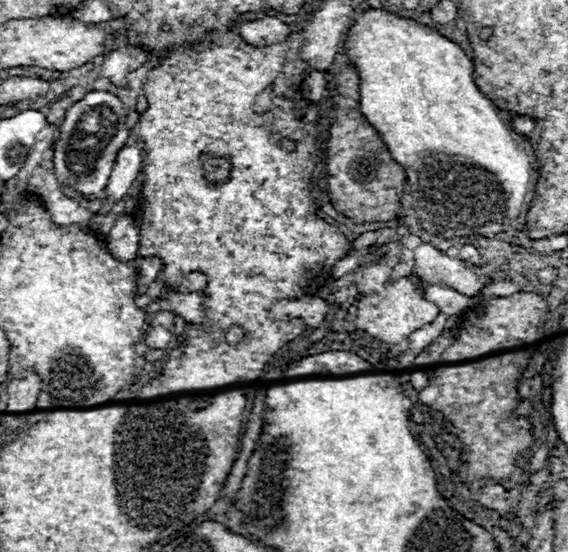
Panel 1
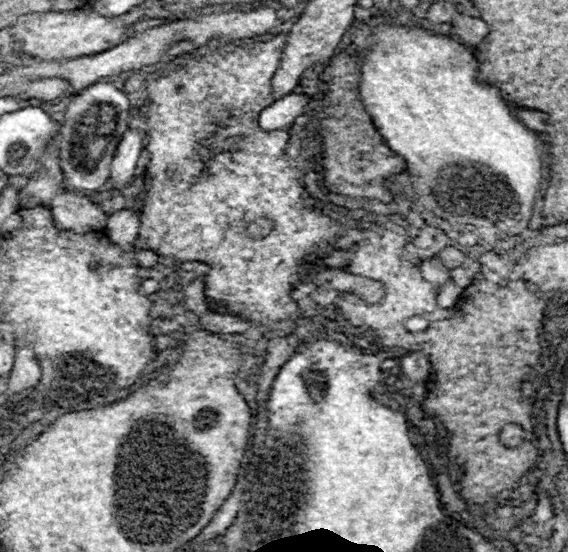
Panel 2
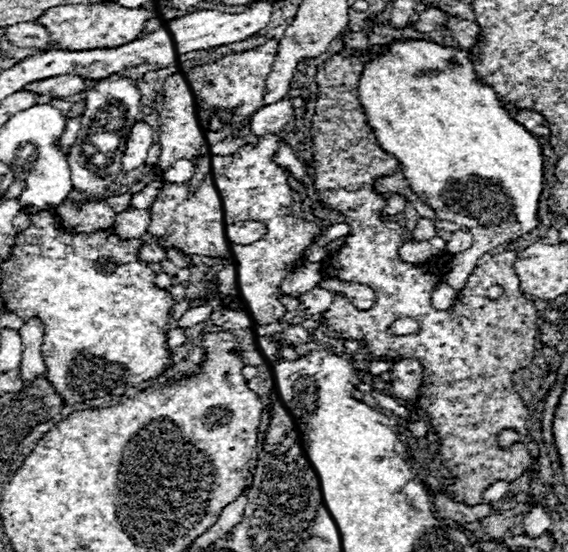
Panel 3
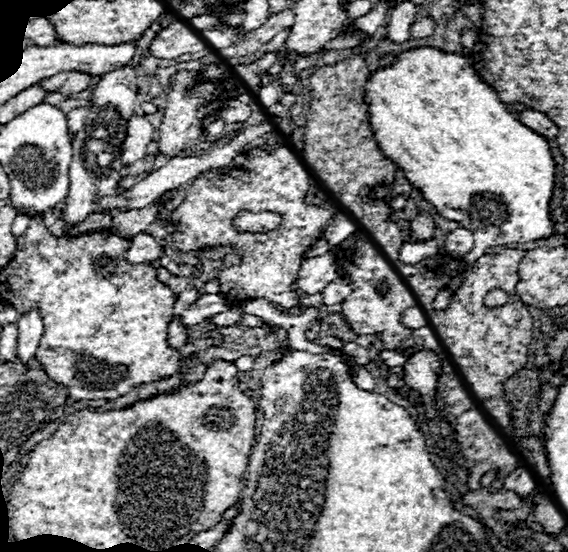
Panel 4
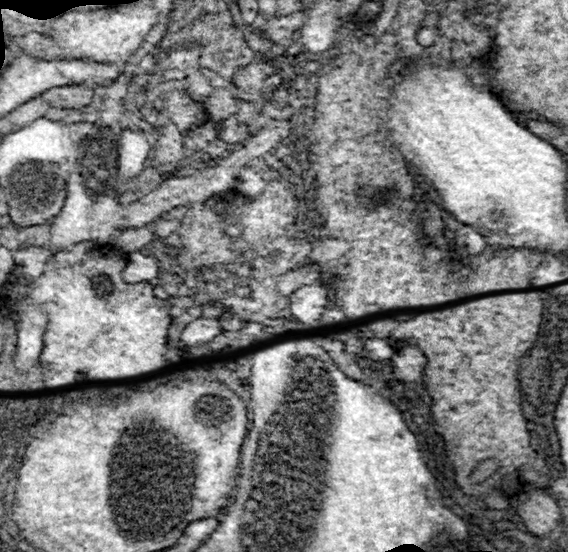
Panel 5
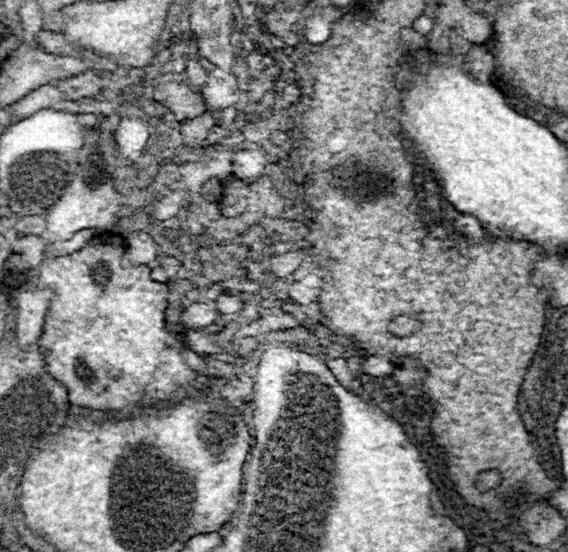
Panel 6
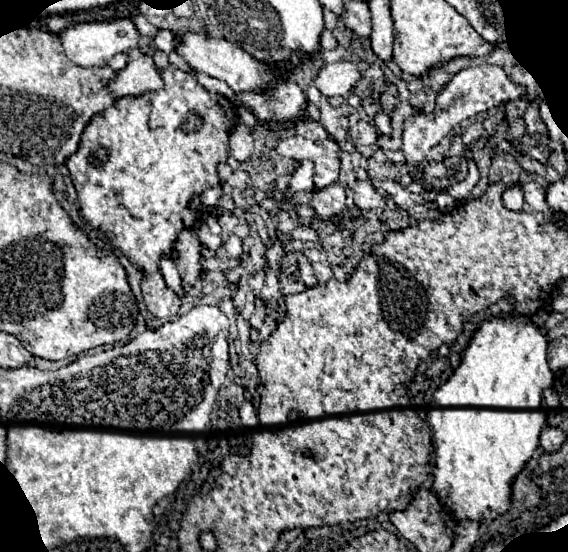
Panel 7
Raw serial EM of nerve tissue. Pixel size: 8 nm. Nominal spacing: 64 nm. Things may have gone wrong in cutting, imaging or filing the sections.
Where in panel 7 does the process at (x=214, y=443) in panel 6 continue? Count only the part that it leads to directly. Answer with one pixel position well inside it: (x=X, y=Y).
(x=8, y=254)

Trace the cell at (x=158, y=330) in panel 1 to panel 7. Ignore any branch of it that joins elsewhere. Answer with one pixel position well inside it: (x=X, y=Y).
(x=208, y=231)

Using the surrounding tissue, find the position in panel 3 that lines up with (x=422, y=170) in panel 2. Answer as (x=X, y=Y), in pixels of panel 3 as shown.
(x=415, y=173)

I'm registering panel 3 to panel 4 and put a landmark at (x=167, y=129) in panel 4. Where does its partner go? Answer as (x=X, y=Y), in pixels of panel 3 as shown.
(x=169, y=131)

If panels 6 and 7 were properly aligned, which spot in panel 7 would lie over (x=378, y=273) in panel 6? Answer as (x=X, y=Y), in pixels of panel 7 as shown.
(x=333, y=368)

